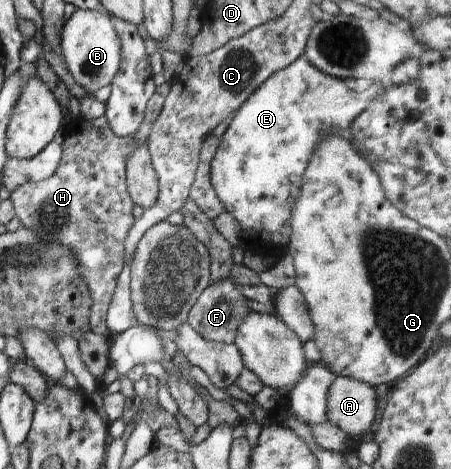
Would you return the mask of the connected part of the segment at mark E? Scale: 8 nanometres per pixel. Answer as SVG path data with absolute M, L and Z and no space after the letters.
M298 57L291 65L285 67L285 69L275 72L263 85L259 85L259 89L247 99L245 103L234 113L233 119L229 122L225 133L221 136L221 141L217 146L217 151L213 156L210 163L210 182L217 194L217 197L222 201L224 211L230 213L241 226L241 231L244 233L245 241L250 242L254 249L266 249L270 248L274 250L278 247L287 247L290 242L291 229L291 216L292 209L295 205L296 199L300 194L302 188L302 175L307 167L309 161L313 157L316 145L324 136L330 135L345 135L348 133L350 125L354 119L357 118L371 103L377 99L381 99L387 83L374 81L369 89L366 89L362 93L356 93L353 90L349 90L345 83L341 79L335 79L335 77L322 73L316 67L313 67L309 61L305 61L303 57Z

